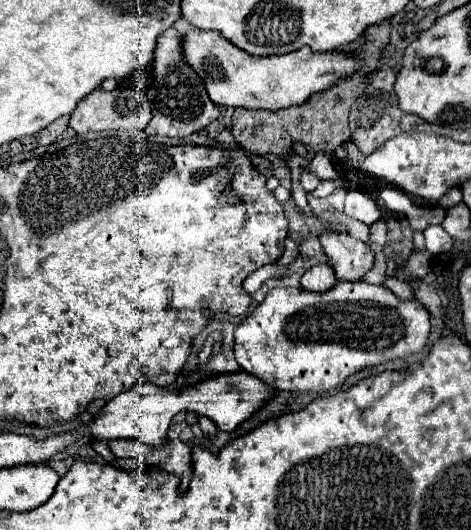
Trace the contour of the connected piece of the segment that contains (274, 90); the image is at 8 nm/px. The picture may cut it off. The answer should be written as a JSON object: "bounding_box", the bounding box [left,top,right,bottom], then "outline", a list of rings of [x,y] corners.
{"bounding_box":[181,28,359,110],"outline":[[[193,28],[181,38],[185,62],[203,78],[213,104],[225,108],[267,108],[281,110],[303,104],[311,94],[327,90],[345,76],[351,76],[359,62],[347,52],[311,52],[301,48],[281,56],[251,56],[229,44],[221,32]]]}

